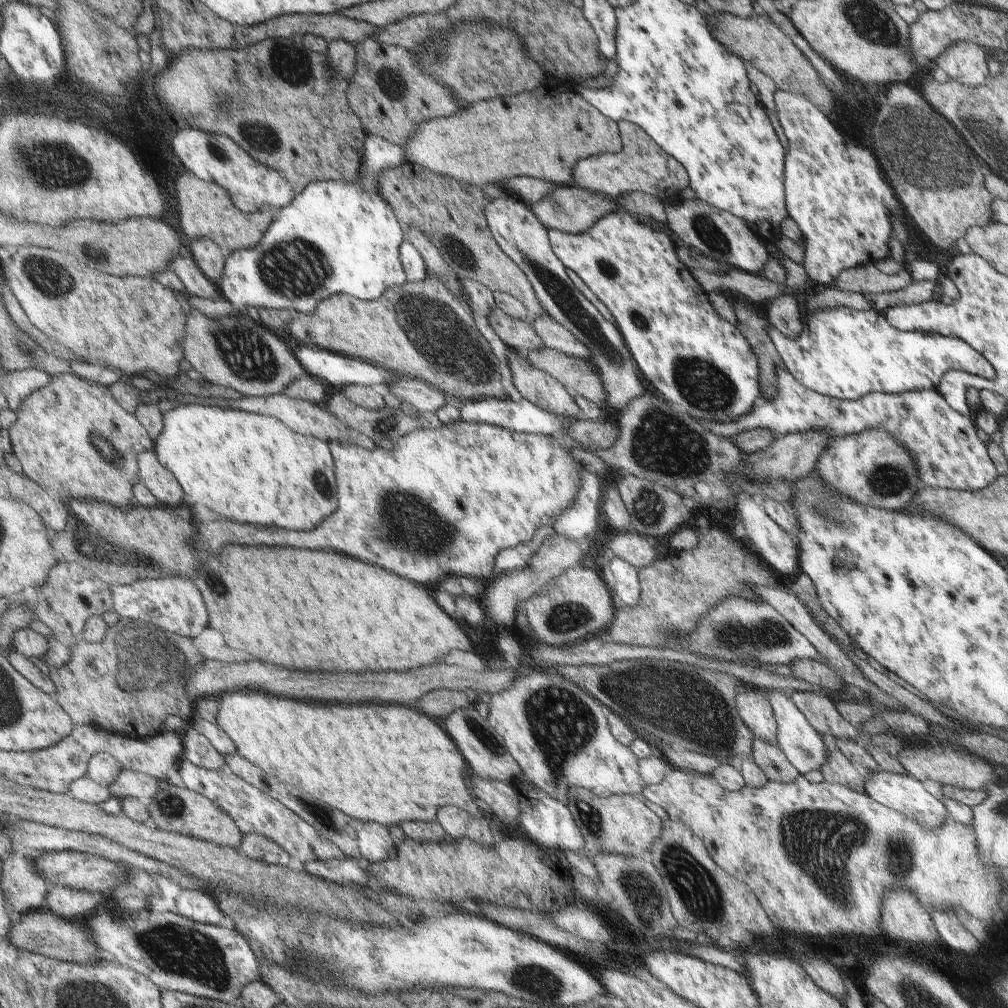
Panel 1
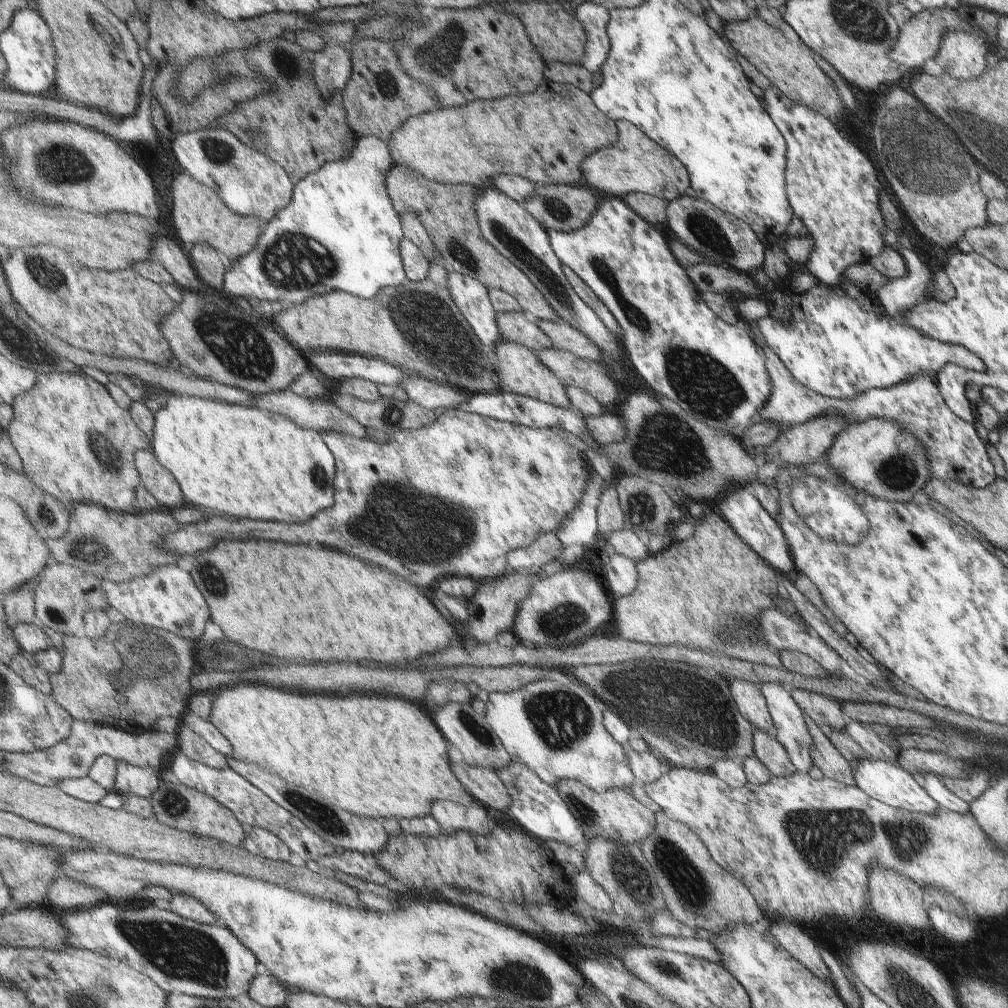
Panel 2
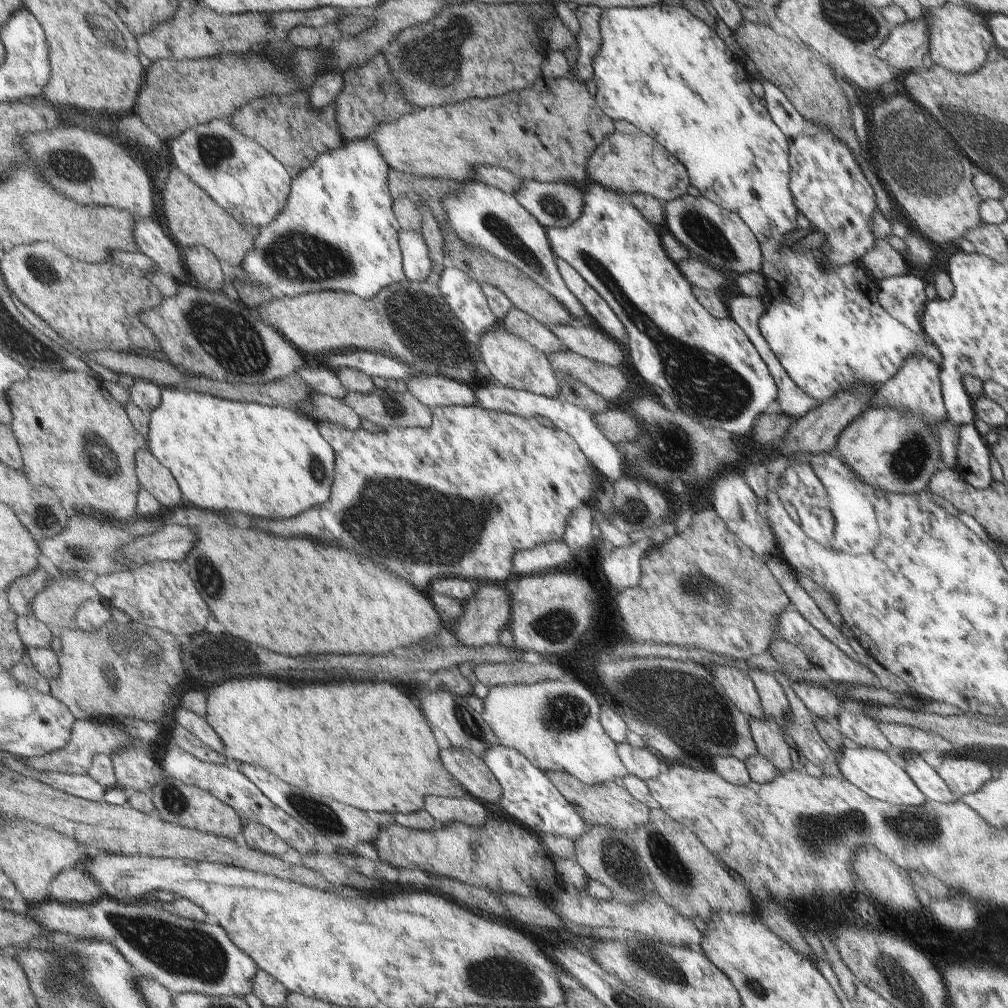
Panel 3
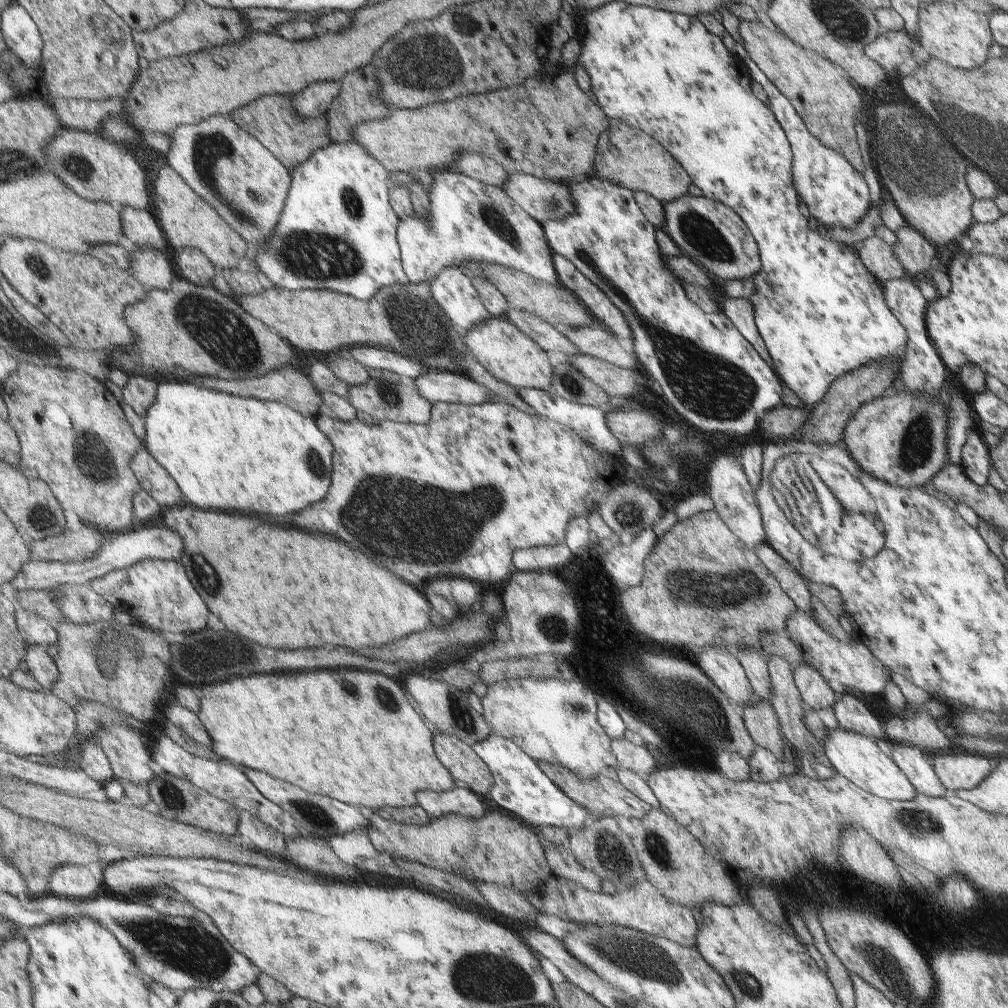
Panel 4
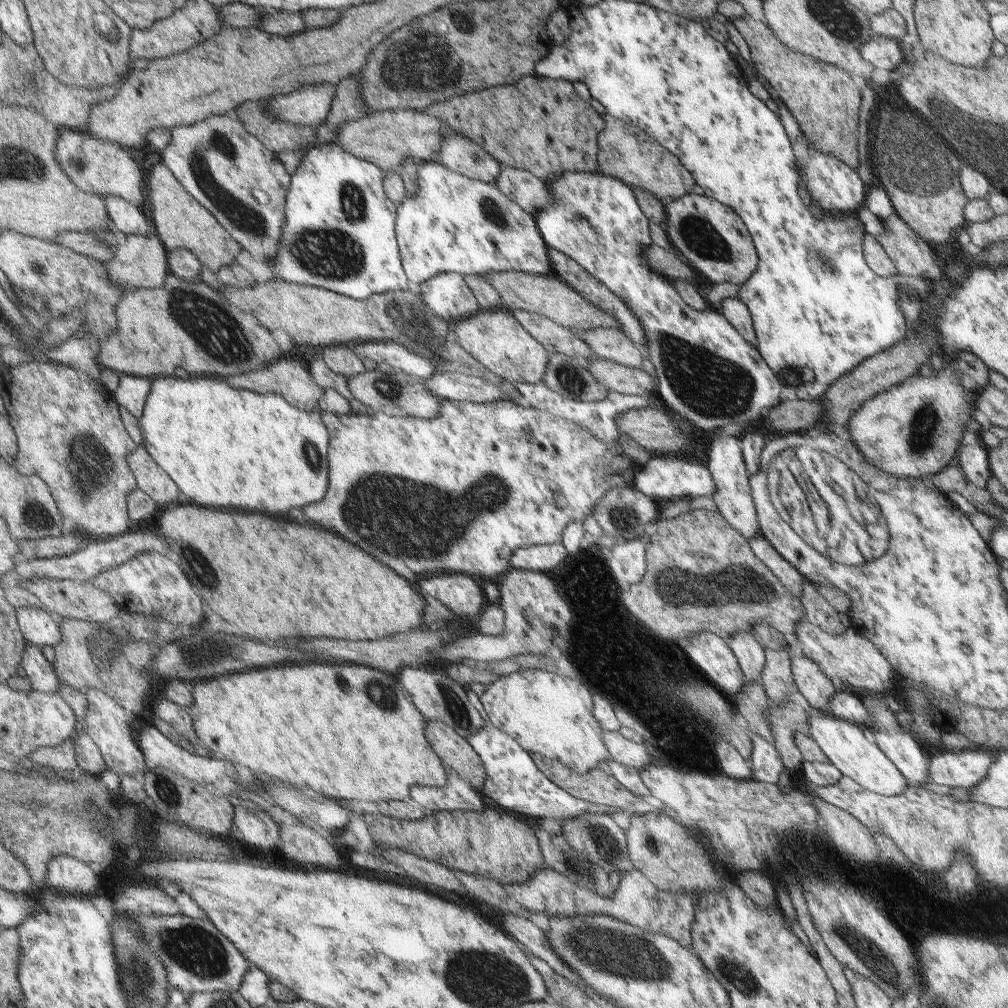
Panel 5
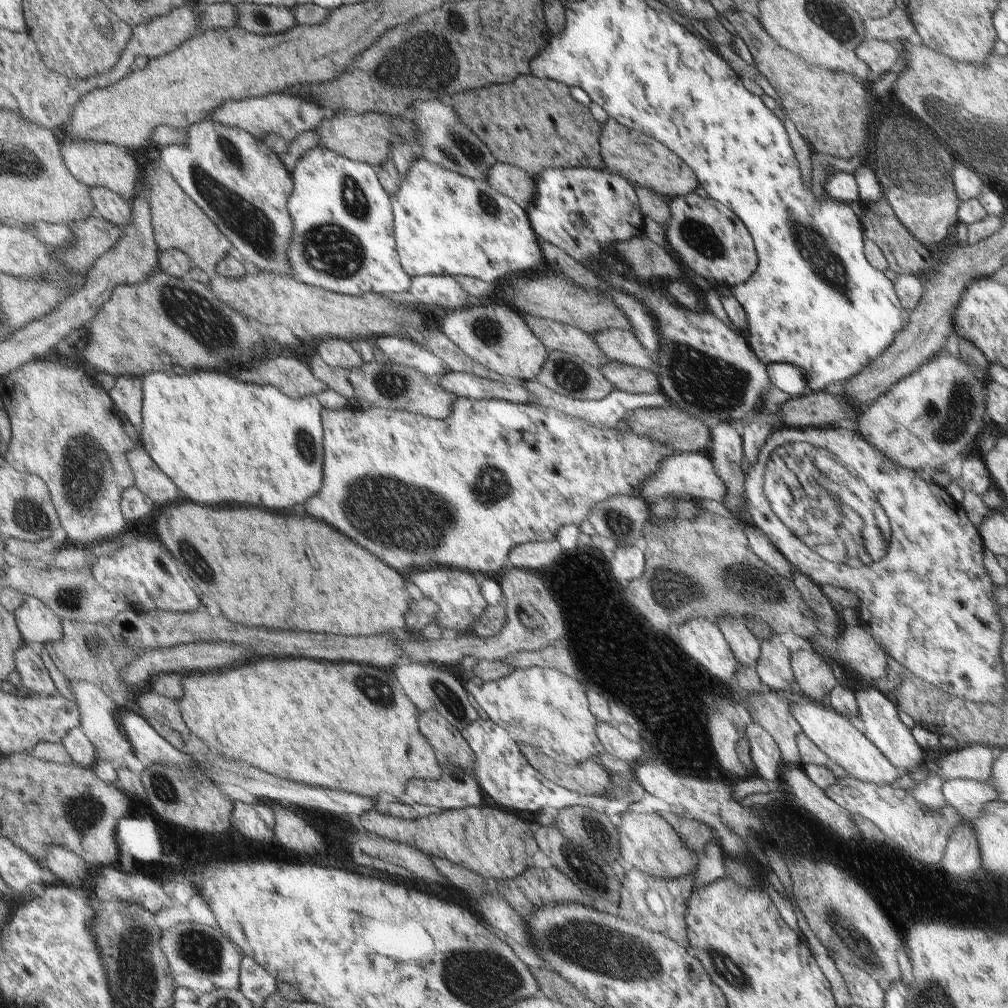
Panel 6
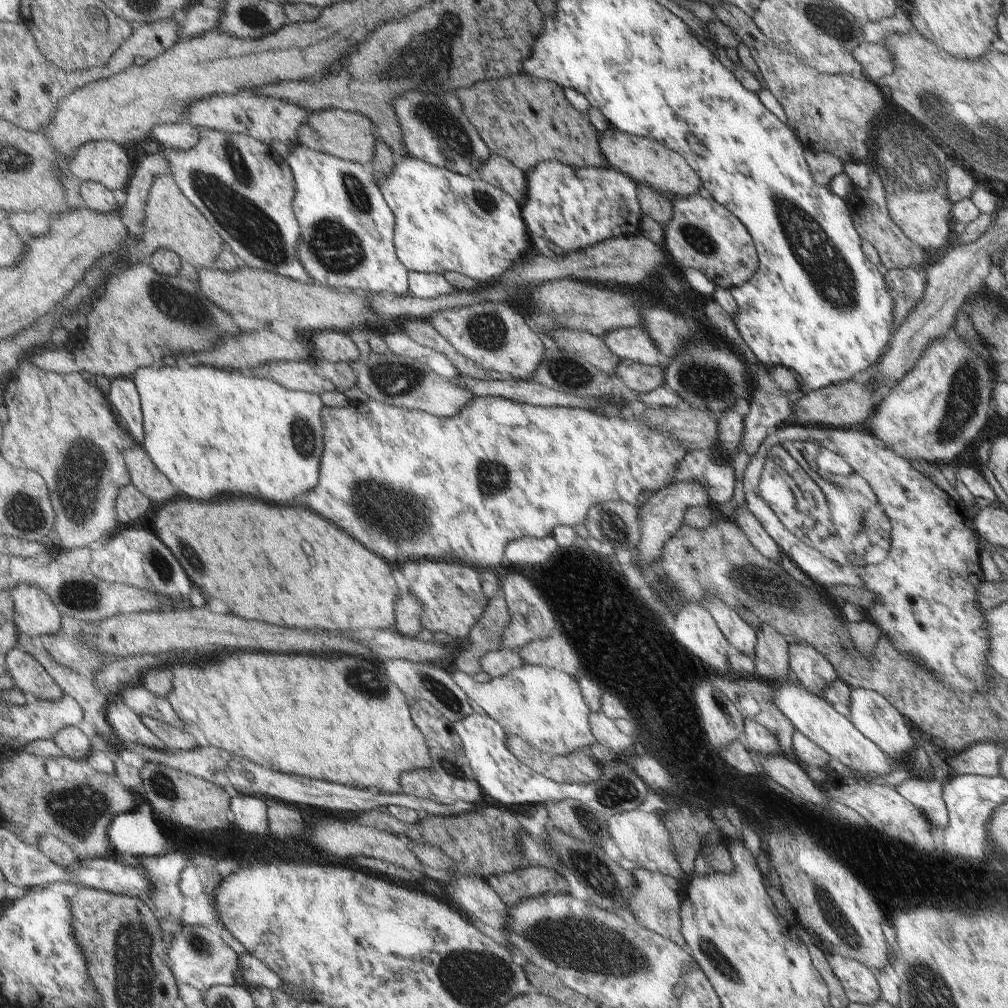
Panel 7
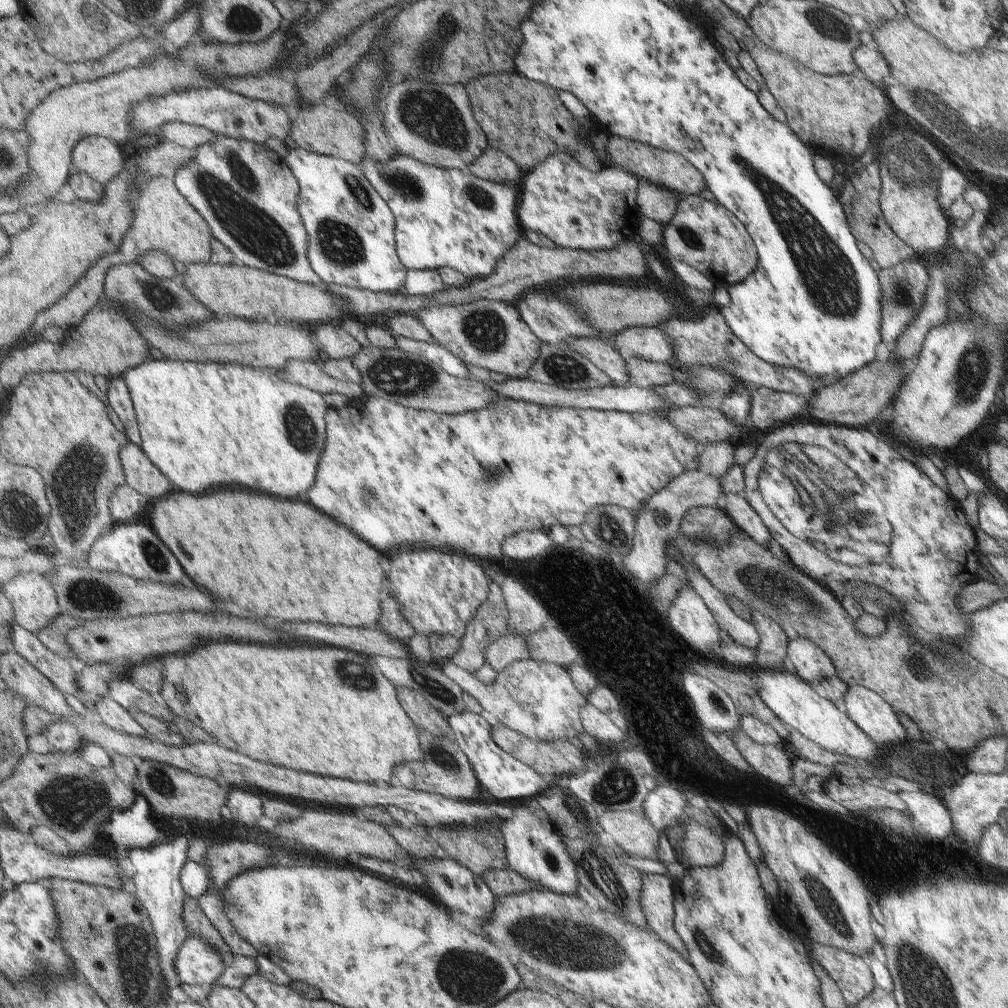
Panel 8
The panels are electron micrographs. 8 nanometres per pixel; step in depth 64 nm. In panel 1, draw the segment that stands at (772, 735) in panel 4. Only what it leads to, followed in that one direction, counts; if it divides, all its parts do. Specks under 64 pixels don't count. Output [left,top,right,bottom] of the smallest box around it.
[751,738,799,784]

